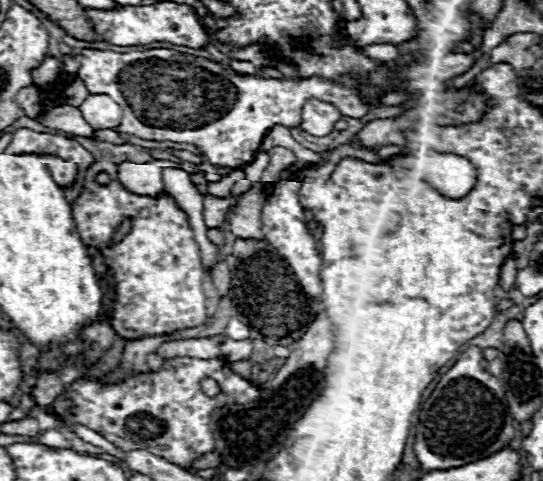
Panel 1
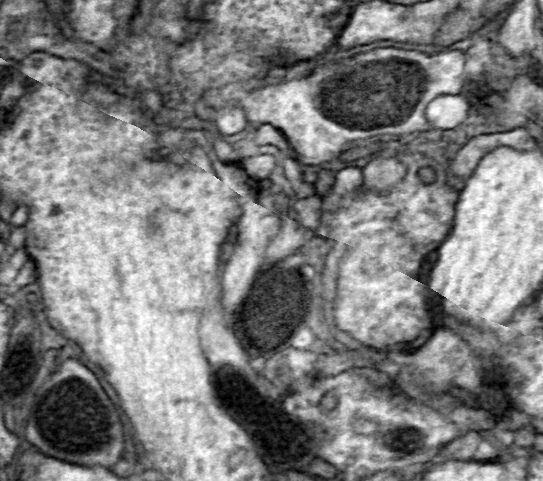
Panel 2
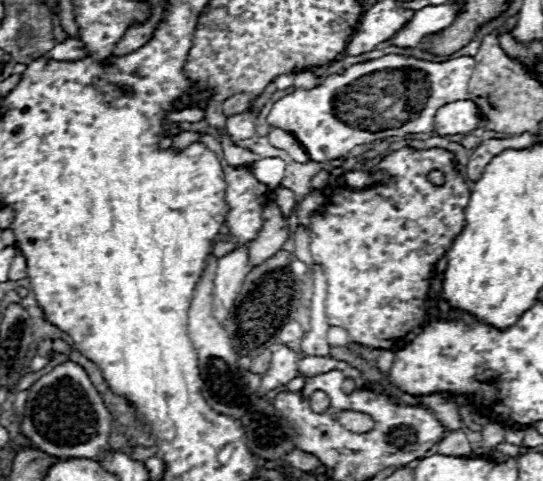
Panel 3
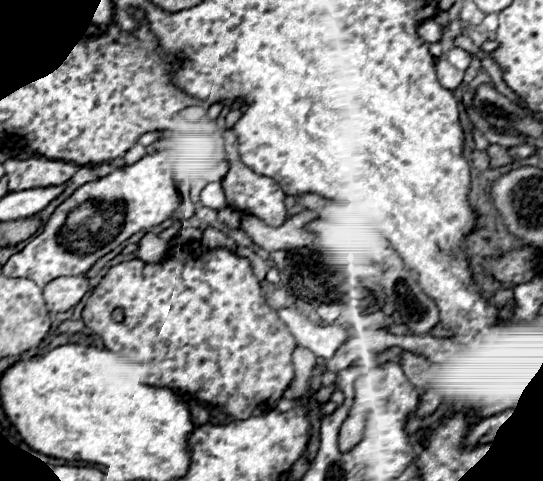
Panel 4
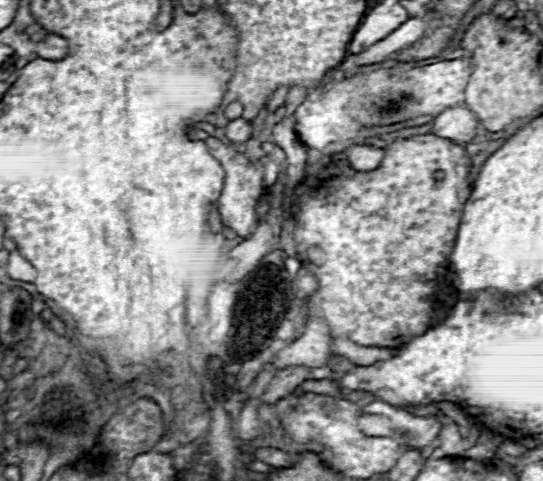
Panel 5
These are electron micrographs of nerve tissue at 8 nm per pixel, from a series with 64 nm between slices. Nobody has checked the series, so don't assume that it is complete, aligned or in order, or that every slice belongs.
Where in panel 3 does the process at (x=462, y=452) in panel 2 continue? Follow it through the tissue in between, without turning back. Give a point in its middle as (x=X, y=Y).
(x=452, y=445)

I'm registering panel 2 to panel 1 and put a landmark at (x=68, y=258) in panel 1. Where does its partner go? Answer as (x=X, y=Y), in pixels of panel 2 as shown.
(x=455, y=259)

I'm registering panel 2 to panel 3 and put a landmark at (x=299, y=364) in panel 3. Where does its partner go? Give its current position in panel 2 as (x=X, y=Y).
(x=308, y=369)

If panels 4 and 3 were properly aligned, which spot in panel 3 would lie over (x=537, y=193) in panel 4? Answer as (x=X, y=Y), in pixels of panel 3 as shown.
(x=55, y=410)

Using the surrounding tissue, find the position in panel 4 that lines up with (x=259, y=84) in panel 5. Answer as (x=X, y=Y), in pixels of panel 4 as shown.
(x=159, y=118)

